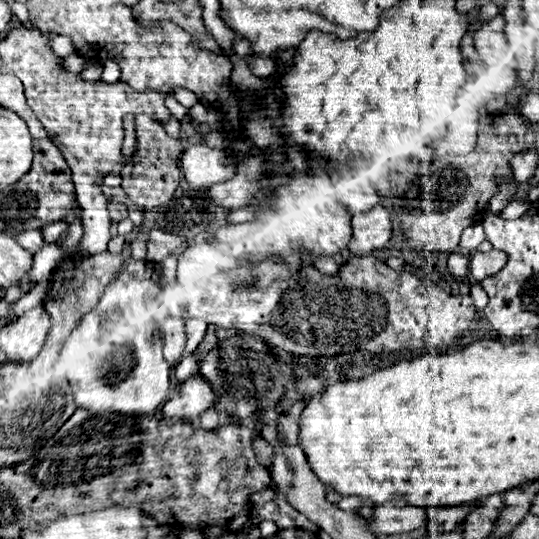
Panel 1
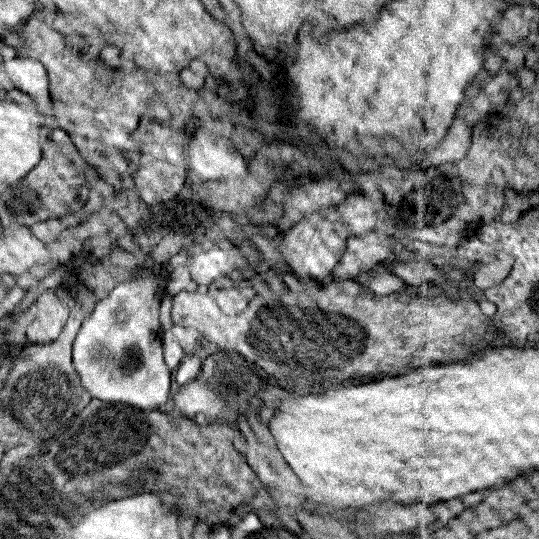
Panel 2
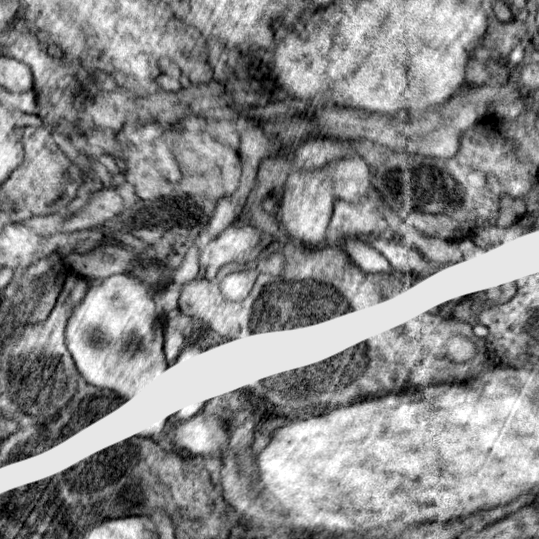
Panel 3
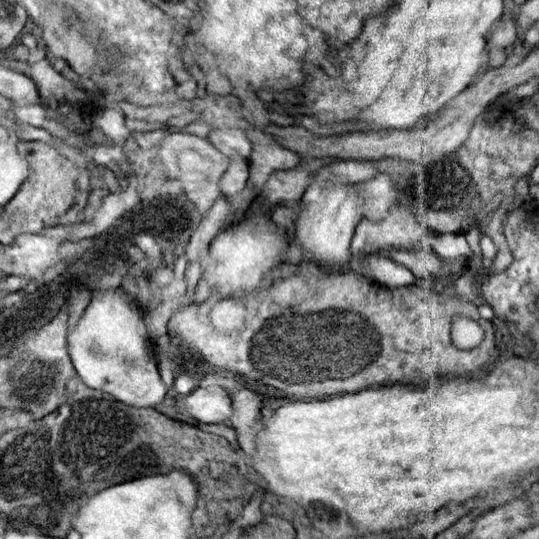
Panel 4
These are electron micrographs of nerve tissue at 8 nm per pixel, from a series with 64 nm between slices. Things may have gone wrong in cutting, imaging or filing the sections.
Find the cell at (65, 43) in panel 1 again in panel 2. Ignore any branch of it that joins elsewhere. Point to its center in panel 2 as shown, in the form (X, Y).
(70, 26)

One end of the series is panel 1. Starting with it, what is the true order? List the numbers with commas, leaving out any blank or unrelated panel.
1, 2, 3, 4

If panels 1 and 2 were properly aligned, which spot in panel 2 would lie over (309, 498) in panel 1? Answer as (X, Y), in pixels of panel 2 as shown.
(292, 499)

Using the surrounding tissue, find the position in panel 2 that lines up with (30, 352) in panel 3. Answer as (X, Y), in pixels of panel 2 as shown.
(37, 372)

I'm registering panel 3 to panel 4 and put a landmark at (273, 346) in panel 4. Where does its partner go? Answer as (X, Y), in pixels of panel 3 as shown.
(267, 312)

